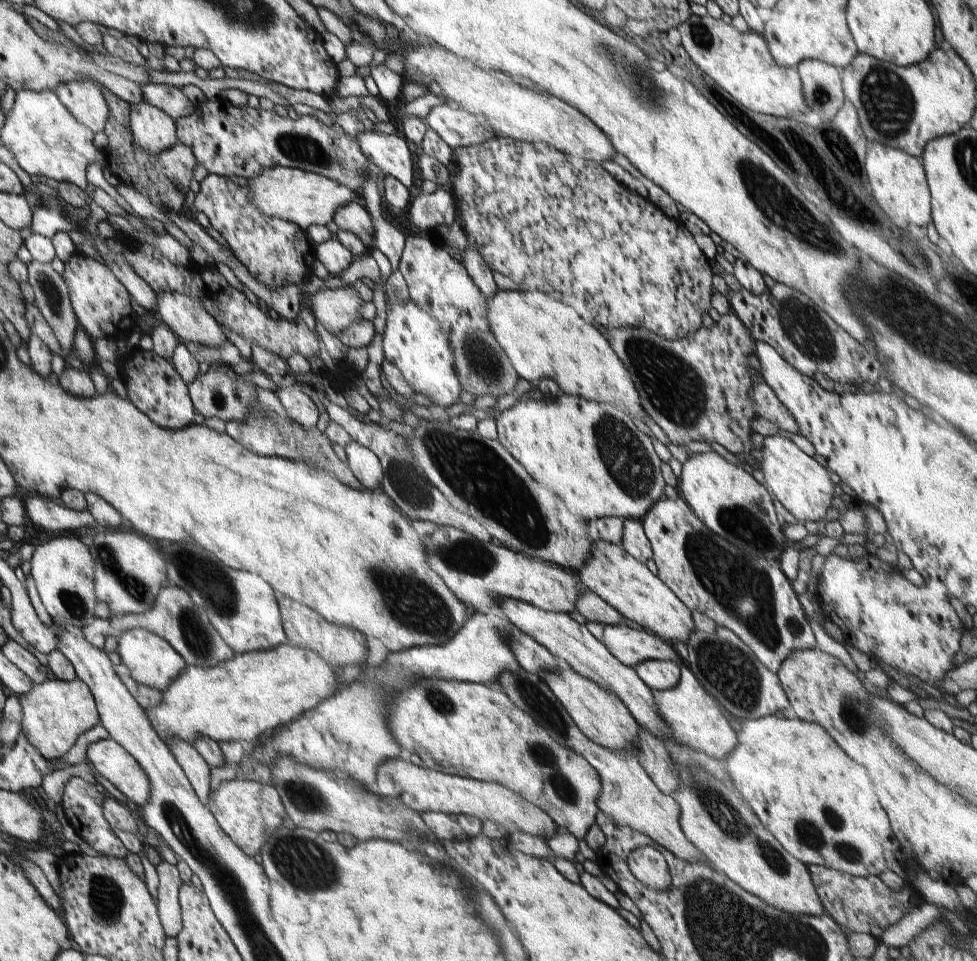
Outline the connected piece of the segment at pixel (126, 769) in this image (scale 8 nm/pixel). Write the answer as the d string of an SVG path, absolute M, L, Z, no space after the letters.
M105 738L87 746L87 764L93 772L113 784L127 800L143 806L149 798L149 780L135 758L115 740Z

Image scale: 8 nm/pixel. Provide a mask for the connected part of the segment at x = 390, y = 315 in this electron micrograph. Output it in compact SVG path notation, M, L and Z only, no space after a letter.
M385 298L385 326L381 334L381 350L383 360L399 370L407 386L427 396L431 404L449 408L451 404L461 402L459 394L465 388L455 364L455 348L451 346L451 338L439 324L439 320L435 320L435 316L415 304L415 300L409 298L405 304L397 304Z

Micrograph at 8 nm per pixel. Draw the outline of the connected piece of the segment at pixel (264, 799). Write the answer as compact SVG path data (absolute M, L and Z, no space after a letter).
M237 776L235 780L221 782L215 790L209 790L207 794L207 806L217 818L219 826L227 832L227 836L247 854L253 856L261 850L261 846L267 842L267 838L279 830L281 818L287 814L281 802L279 792L273 786L249 782L247 778Z

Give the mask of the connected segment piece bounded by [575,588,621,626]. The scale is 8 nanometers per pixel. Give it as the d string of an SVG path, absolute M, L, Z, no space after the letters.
M581 588L579 598L575 602L575 610L591 622L599 622L605 626L615 626L619 622L619 612L615 608L611 608L605 600L601 600L595 592L589 592L585 588Z

